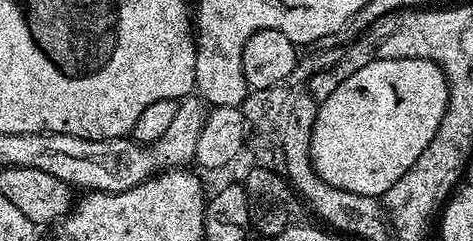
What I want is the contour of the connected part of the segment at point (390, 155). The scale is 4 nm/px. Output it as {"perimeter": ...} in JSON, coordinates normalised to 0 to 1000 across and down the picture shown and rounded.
{"perimeter":[[[795,241],[770,282],[738,315],[723,344],[715,349],[715,365],[706,382],[698,382],[687,398],[685,423],[674,427],[668,465],[668,510],[655,531],[655,568],[651,577],[651,651],[668,722],[681,747],[689,747],[689,763],[698,763],[717,788],[729,788],[742,805],[757,813],[799,813],[850,747],[850,730],[858,730],[858,714],[867,714],[867,697],[875,680],[875,664],[884,664],[884,647],[892,647],[892,631],[901,631],[901,614],[909,598],[909,581],[918,581],[918,548],[926,548],[926,531],[934,515],[937,473],[947,440],[947,336],[939,311],[939,286],[926,266],[918,266],[909,249],[875,249],[873,241]]]}

